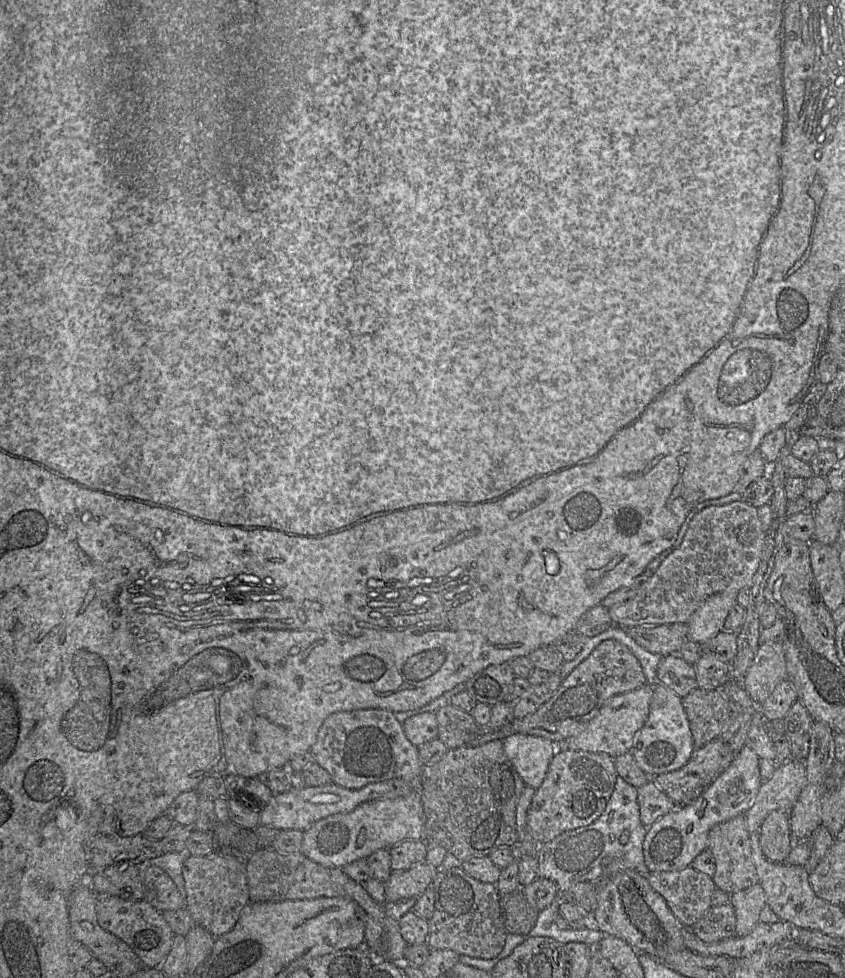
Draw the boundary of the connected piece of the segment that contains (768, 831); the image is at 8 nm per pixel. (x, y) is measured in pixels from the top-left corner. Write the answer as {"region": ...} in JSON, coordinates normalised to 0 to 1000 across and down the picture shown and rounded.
{"region":[[[912,829],[901,844],[898,859],[901,869],[910,880],[930,880],[940,864],[935,850],[934,830]]]}

